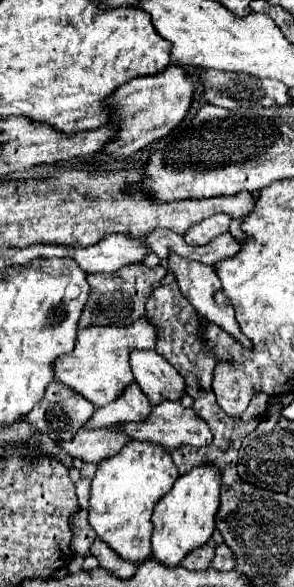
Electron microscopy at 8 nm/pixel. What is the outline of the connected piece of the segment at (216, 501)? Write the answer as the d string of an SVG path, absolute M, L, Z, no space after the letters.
M198 464L196 468L180 476L170 492L164 494L164 498L156 504L152 514L152 556L158 562L178 566L184 554L188 554L196 546L206 544L206 540L212 536L216 528L216 510L220 508L220 478L222 472L214 464Z

